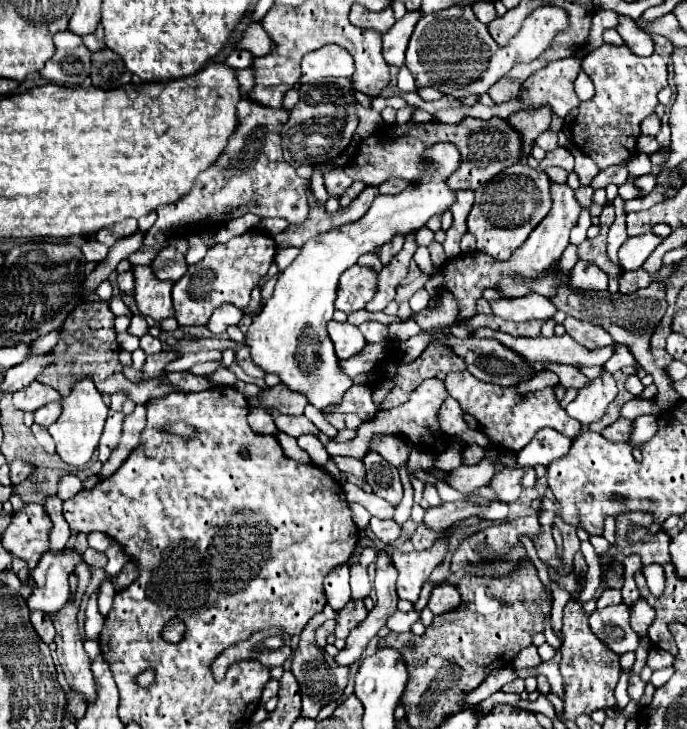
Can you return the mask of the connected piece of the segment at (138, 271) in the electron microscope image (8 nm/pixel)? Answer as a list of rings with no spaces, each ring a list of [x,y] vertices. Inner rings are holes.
[[[140,265],[132,269],[134,279],[136,279],[136,289],[134,289],[134,299],[140,315],[150,317],[154,321],[162,321],[166,317],[174,317],[172,299],[172,281],[160,281],[152,273],[152,267]]]

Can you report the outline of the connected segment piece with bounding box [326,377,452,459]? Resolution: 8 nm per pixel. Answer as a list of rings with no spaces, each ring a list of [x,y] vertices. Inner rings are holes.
[[[426,379],[424,383],[420,383],[410,399],[396,407],[396,409],[388,409],[388,411],[378,411],[374,419],[370,421],[364,421],[358,429],[356,429],[356,437],[350,439],[350,441],[344,441],[344,443],[334,443],[330,441],[326,445],[326,451],[328,455],[340,455],[340,457],[354,457],[354,459],[362,459],[366,455],[366,449],[368,445],[372,443],[372,437],[374,433],[378,435],[394,435],[394,437],[408,437],[412,443],[428,443],[428,449],[432,449],[435,454],[442,453],[450,447],[452,440],[443,440],[445,436],[442,434],[442,427],[440,427],[440,407],[442,403],[446,401],[448,397],[448,391],[444,387],[444,381],[442,379]]]

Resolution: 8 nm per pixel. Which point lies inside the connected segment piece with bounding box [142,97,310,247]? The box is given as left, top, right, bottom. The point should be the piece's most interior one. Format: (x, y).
(251, 177)

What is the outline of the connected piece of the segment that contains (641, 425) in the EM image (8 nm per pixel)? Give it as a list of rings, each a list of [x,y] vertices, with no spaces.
[[[640,415],[634,419],[632,431],[630,431],[630,447],[632,447],[632,455],[636,457],[636,461],[642,460],[642,443],[650,441],[656,433],[656,417],[652,415]]]

